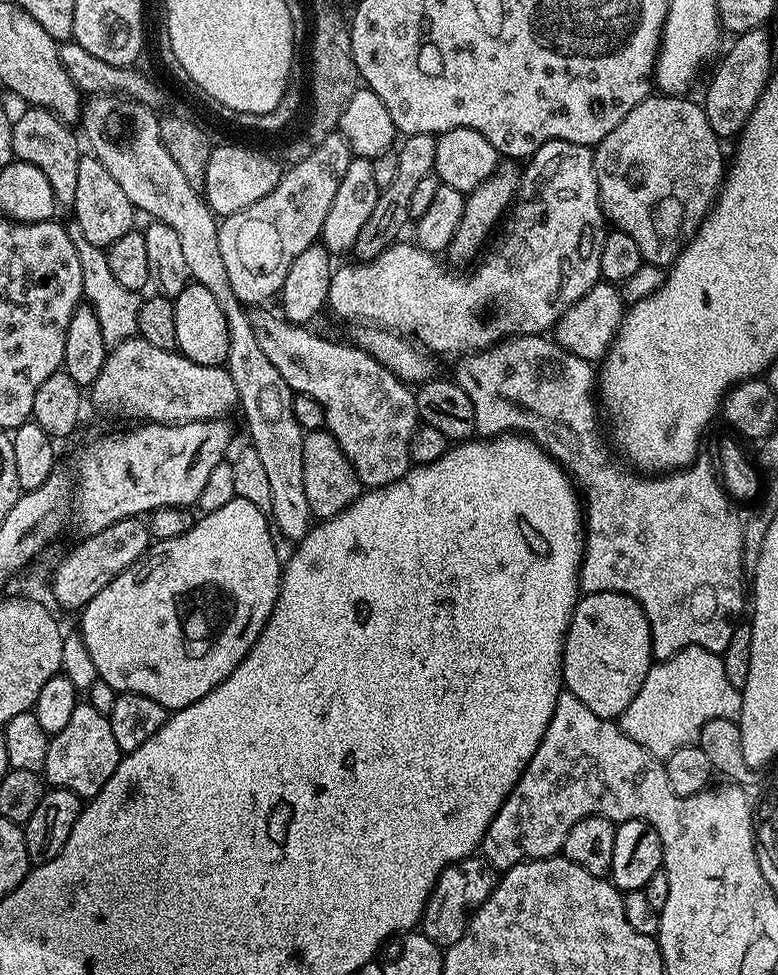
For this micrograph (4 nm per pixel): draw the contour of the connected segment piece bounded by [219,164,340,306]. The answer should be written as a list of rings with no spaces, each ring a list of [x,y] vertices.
[[[332,164],[332,182],[279,182],[278,186],[258,202],[236,214],[223,217],[219,223],[219,250],[226,266],[234,294],[244,306],[264,306],[286,282],[290,266],[309,245],[320,237],[326,215],[337,193],[338,170]]]

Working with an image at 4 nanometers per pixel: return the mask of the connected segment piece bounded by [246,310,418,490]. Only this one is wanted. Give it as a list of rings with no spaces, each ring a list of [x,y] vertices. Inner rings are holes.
[[[268,310],[253,311],[256,313],[246,320],[254,330],[254,338],[258,338],[258,346],[262,346],[266,358],[270,358],[271,364],[277,368],[278,374],[282,374],[286,386],[291,388],[293,393],[309,396],[314,402],[318,402],[318,406],[322,406],[324,428],[335,438],[342,454],[346,454],[346,458],[354,466],[361,485],[368,490],[385,488],[404,477],[412,464],[410,442],[418,427],[415,391],[384,364],[379,364],[371,351],[364,349],[363,352],[352,344],[326,340],[311,332],[311,327],[290,324],[275,311],[264,311]]]

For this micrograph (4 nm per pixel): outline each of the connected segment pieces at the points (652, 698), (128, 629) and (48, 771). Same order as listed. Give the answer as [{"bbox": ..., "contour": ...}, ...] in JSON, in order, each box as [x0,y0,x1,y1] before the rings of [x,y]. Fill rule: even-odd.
[{"bbox":[618,644,744,758],"contour":[[[691,644],[689,648],[678,650],[665,660],[656,660],[651,670],[646,674],[646,682],[642,682],[642,690],[634,694],[634,702],[626,706],[626,710],[618,718],[620,729],[638,746],[642,746],[657,758],[667,758],[682,746],[699,741],[702,726],[710,722],[710,718],[726,718],[739,721],[742,702],[744,701],[741,689],[732,685],[730,678],[726,678],[726,666],[723,655],[700,648]]]},{"bbox":[78,496,282,710],"contour":[[[236,496],[230,502],[226,502],[226,506],[213,512],[203,513],[199,518],[201,520],[197,524],[196,521],[189,523],[188,529],[182,535],[169,540],[156,540],[129,568],[122,570],[122,574],[118,574],[107,586],[98,590],[98,594],[94,594],[94,598],[90,598],[90,602],[85,604],[79,613],[81,616],[78,634],[86,642],[86,650],[90,650],[90,658],[94,658],[97,677],[106,681],[117,694],[121,692],[142,694],[146,698],[154,698],[154,702],[158,702],[165,710],[179,710],[198,702],[217,688],[237,668],[242,658],[246,658],[248,651],[259,640],[260,631],[268,624],[280,593],[282,556],[280,560],[279,554],[276,553],[276,544],[272,541],[273,525],[258,506]]]},{"bbox":[42,702,121,798],"contour":[[[80,702],[72,717],[66,721],[65,728],[49,739],[42,776],[52,788],[73,792],[81,798],[91,798],[102,790],[102,786],[106,786],[106,782],[110,782],[110,774],[114,774],[120,765],[121,755],[118,742],[114,742],[114,733],[110,731],[107,715],[94,710],[94,706],[87,702]]]}]

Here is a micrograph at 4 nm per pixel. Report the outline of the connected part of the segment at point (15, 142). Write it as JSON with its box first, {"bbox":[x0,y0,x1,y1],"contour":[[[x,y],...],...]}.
{"bbox":[12,106,82,209],"contour":[[[28,106],[25,109],[20,117],[17,115],[12,121],[12,155],[15,159],[33,163],[39,170],[42,170],[46,174],[46,178],[50,180],[57,205],[61,209],[71,209],[74,202],[74,186],[78,186],[78,162],[82,155],[81,141],[78,136],[78,141],[76,141],[76,136],[72,133],[73,129],[65,124],[60,117],[55,116],[49,108]]]}

